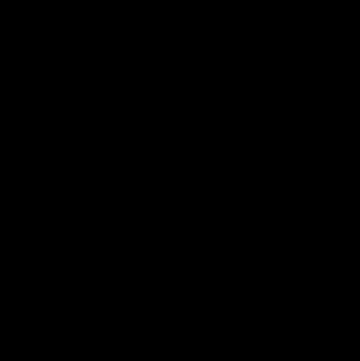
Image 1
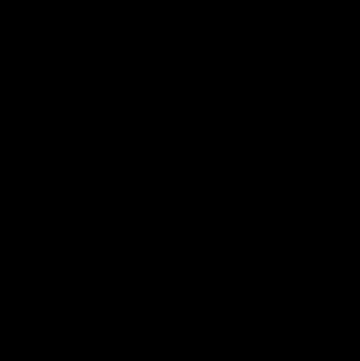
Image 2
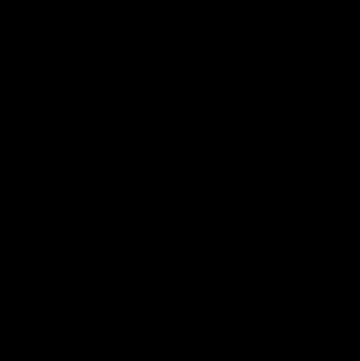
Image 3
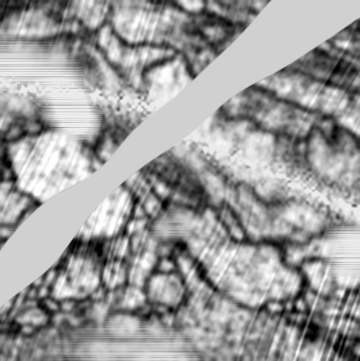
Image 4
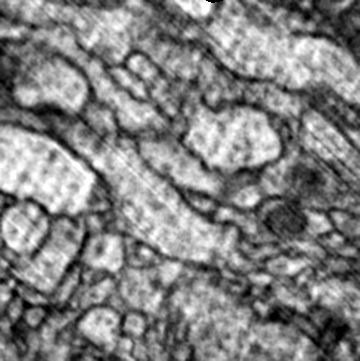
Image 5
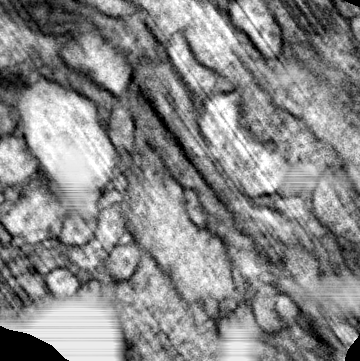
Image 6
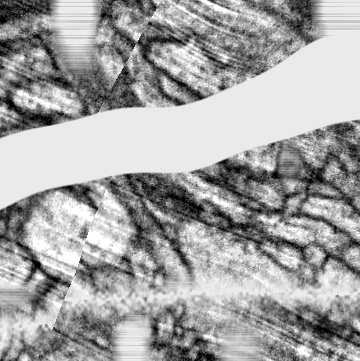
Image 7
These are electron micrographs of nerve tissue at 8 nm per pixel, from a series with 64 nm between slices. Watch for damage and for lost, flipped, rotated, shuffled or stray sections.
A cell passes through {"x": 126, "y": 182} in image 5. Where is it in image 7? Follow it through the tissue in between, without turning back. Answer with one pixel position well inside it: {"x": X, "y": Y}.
{"x": 227, "y": 263}

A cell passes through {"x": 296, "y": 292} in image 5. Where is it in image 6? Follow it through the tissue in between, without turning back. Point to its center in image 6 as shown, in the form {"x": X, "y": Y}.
{"x": 264, "y": 354}

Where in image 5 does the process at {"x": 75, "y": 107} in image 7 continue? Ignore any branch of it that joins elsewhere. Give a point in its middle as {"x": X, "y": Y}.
{"x": 45, "y": 82}

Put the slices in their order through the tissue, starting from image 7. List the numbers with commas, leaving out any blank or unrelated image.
7, 4, 6, 5

